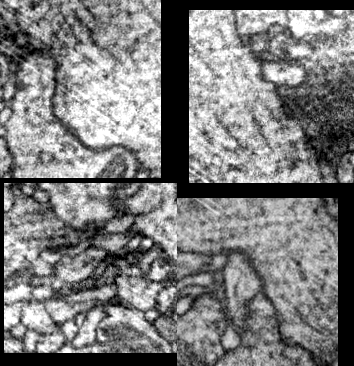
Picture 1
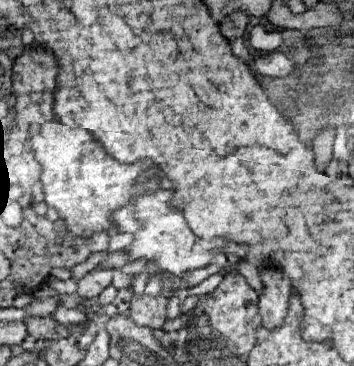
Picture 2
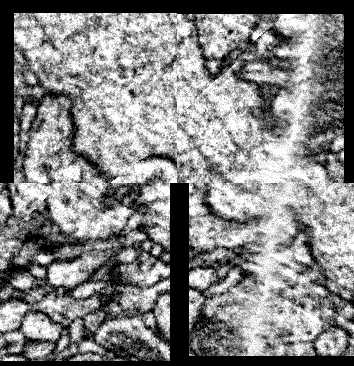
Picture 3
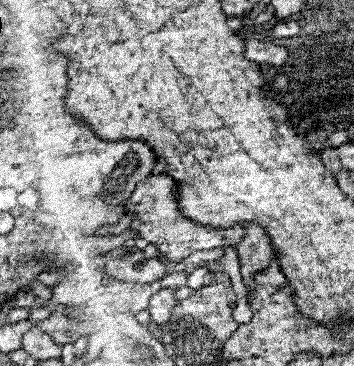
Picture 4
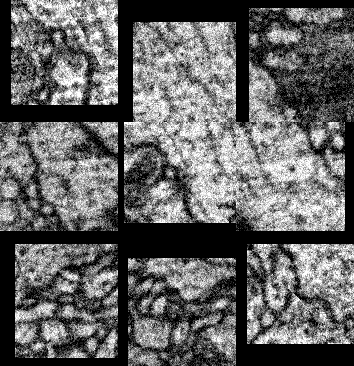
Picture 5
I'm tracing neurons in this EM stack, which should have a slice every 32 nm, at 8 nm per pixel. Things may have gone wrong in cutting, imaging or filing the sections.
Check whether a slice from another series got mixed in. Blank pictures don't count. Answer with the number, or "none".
none

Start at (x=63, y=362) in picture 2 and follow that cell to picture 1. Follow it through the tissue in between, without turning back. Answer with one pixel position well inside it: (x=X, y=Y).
(x=47, y=344)

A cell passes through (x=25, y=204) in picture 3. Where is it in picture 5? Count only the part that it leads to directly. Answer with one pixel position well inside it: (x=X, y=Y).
(x=85, y=184)

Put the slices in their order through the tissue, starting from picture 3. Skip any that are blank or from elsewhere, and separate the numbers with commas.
3, 4, 1, 5, 2

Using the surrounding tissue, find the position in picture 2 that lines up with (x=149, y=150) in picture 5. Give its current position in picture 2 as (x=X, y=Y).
(x=149, y=161)

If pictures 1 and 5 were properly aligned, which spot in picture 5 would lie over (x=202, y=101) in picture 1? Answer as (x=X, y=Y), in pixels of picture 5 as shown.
(x=198, y=101)

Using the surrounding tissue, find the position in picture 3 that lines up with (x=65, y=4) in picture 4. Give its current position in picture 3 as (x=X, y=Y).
(x=70, y=45)

